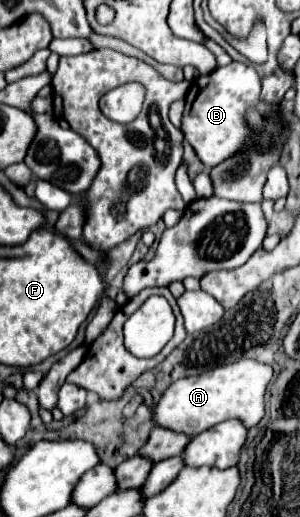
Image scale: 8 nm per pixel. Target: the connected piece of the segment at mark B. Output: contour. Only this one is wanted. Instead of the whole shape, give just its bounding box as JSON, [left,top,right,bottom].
[181,62,261,168]

